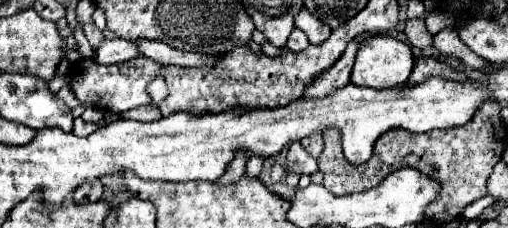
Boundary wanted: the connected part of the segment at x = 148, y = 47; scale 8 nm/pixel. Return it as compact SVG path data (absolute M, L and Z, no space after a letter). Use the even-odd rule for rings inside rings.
M136 39L136 45L140 45L140 55L150 57L162 65L174 63L174 65L182 65L182 67L190 67L190 65L200 65L200 63L214 63L218 59L218 55L200 55L200 53L184 53L178 51L166 43L160 41L148 41L148 39Z

